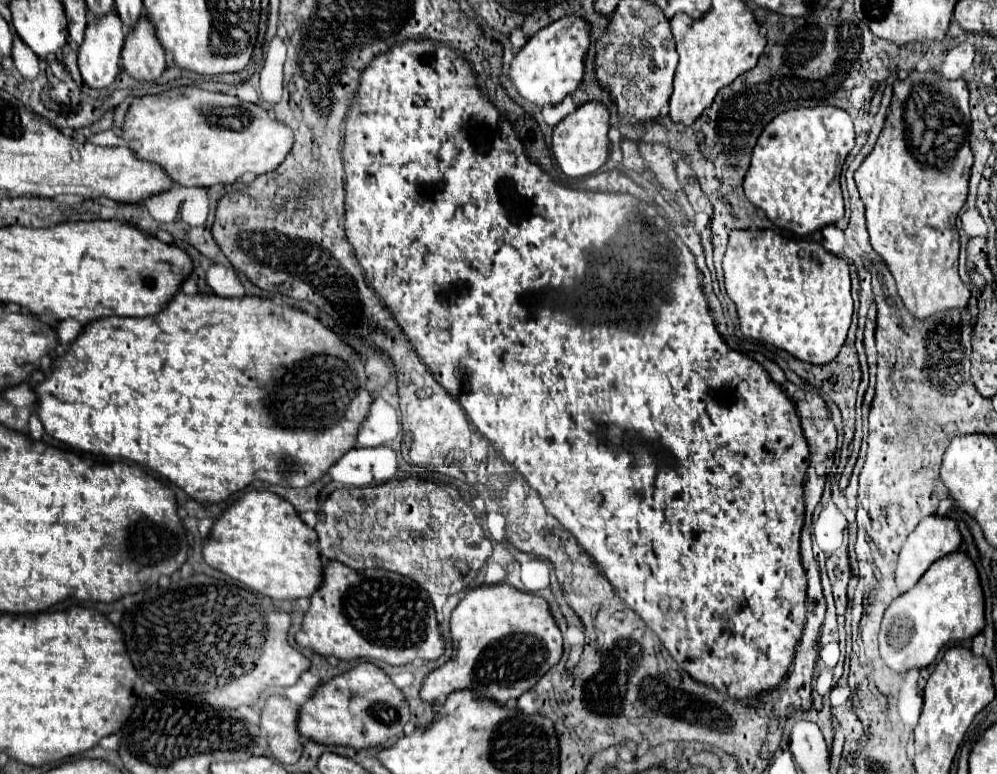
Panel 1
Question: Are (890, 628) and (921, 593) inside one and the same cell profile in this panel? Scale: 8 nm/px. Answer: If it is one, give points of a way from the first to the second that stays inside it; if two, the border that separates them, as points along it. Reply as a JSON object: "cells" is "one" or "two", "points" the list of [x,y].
{"cells":"one","points":[[899,609]]}

